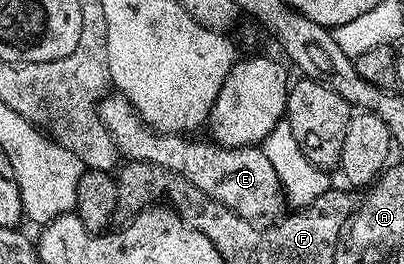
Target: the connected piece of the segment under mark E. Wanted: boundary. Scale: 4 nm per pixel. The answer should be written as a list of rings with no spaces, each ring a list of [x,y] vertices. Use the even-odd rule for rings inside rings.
[[[117,92],[107,93],[98,103],[98,119],[112,136],[123,159],[160,164],[171,175],[196,184],[200,192],[208,192],[212,200],[224,204],[249,222],[269,224],[283,217],[282,181],[276,176],[276,168],[272,168],[272,160],[268,160],[258,146],[231,148],[219,146],[213,140],[189,142],[189,137],[180,134],[159,134],[149,129],[144,119],[134,113],[128,99]]]

